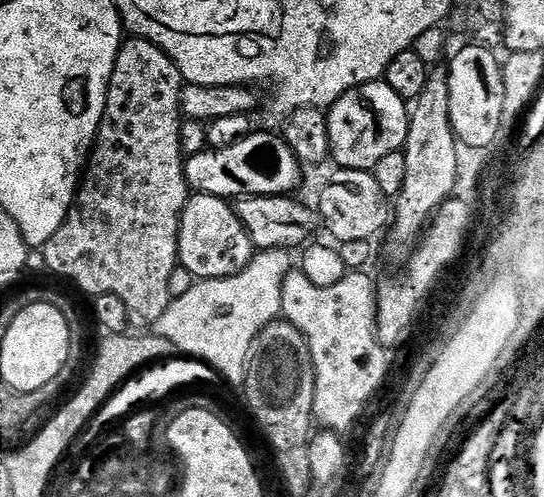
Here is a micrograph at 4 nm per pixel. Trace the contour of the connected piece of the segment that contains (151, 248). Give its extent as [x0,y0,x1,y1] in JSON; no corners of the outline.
[43,37,191,328]

